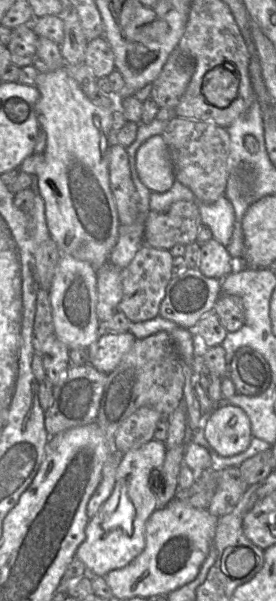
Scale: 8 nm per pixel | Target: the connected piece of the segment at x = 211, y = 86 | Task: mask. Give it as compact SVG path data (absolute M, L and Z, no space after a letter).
M223 66L206 72L202 81L202 93L207 101L219 108L229 106L237 97L239 78Z

